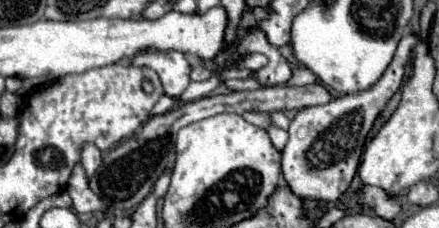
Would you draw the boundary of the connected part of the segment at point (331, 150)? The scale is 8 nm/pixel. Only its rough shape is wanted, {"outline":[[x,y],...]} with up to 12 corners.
{"outline":[[416,35],[370,89],[302,109],[282,173],[302,201],[350,187],[366,135],[402,85]]}

